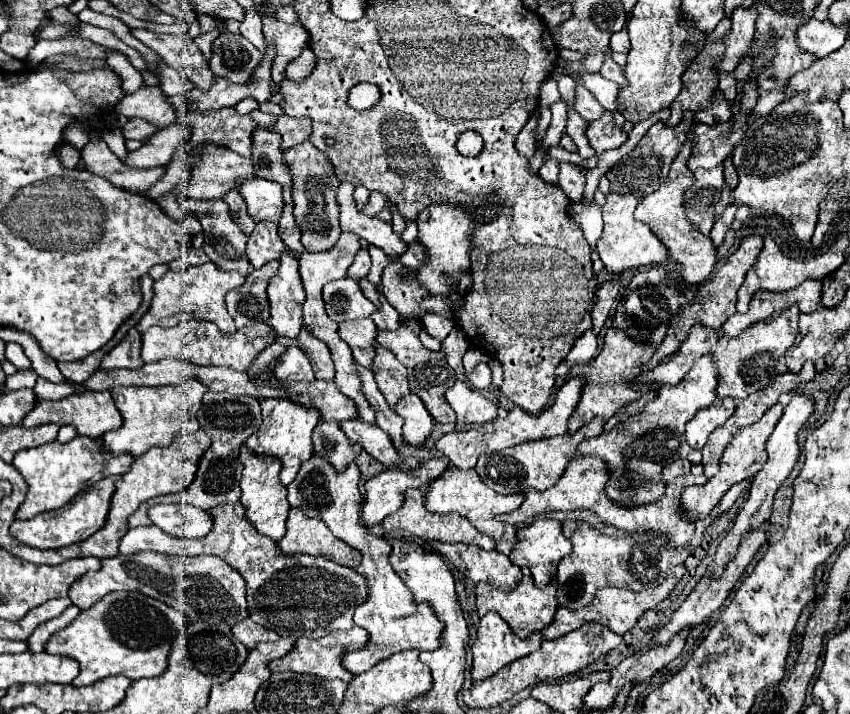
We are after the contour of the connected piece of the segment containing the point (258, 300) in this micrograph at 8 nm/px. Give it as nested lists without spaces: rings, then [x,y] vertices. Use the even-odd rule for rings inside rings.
[[[268,262],[258,270],[252,270],[246,282],[226,294],[226,306],[230,316],[236,322],[236,328],[244,328],[254,322],[266,322],[270,316],[270,302],[268,302],[268,282],[276,276],[280,262]]]

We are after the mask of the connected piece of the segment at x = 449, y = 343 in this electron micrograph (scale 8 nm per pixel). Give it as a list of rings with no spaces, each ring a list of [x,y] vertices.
[[[454,328],[454,330],[448,334],[448,338],[442,340],[442,352],[446,354],[446,360],[448,360],[448,364],[456,370],[456,374],[460,374],[460,376],[464,374],[462,358],[464,358],[464,354],[466,354],[466,350],[468,350],[468,340],[466,340],[466,336],[462,334],[460,328]]]

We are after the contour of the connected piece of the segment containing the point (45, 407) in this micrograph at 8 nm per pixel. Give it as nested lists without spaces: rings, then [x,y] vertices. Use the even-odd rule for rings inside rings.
[[[110,390],[106,392],[88,392],[88,394],[72,394],[60,402],[36,402],[36,406],[32,408],[32,412],[26,414],[22,426],[24,428],[36,428],[42,424],[54,422],[58,426],[74,426],[76,432],[80,436],[88,436],[88,438],[100,438],[104,432],[116,430],[122,426],[122,416],[118,412],[118,408],[112,402]]]

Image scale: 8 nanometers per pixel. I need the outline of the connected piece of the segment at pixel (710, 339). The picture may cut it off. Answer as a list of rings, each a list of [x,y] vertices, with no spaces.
[[[788,308],[780,314],[774,314],[770,320],[758,322],[756,326],[750,326],[744,334],[736,336],[736,338],[718,338],[716,332],[712,330],[704,330],[702,326],[692,328],[692,332],[688,334],[688,338],[682,342],[680,350],[672,356],[668,356],[664,362],[660,362],[646,378],[646,382],[656,384],[658,388],[662,386],[676,386],[684,374],[690,370],[690,366],[694,364],[696,358],[700,356],[710,356],[712,362],[718,368],[718,386],[716,386],[716,398],[748,398],[748,394],[768,386],[768,382],[778,376],[788,372],[786,362],[784,362],[784,352],[794,344],[794,338],[798,334],[798,310],[796,308]]]

